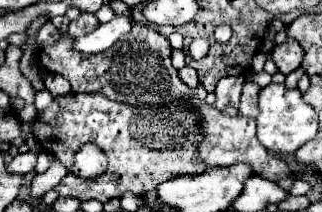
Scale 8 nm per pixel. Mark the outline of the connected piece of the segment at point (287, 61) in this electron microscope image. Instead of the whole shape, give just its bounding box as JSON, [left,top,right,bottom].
[272,38,304,74]

